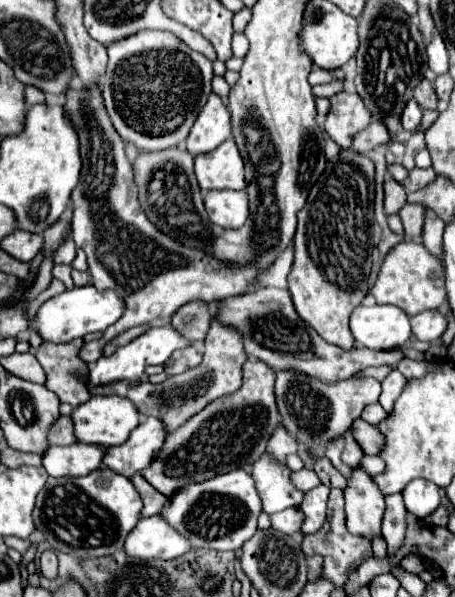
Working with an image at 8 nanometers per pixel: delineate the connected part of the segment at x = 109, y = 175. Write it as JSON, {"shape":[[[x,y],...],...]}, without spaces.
{"shape":[[[68,88],[64,116],[74,124],[80,140],[82,178],[72,192],[72,238],[88,256],[88,270],[92,284],[100,290],[114,290],[124,300],[122,318],[112,324],[100,340],[82,346],[80,358],[94,364],[102,356],[106,342],[126,332],[132,326],[150,324],[160,316],[172,316],[182,304],[190,300],[222,300],[244,294],[258,270],[250,268],[222,268],[218,260],[206,256],[196,248],[186,248],[164,236],[146,218],[138,202],[138,188],[132,176],[132,164],[124,154],[124,140],[114,132],[104,108],[102,92],[86,92],[86,88]]]}

